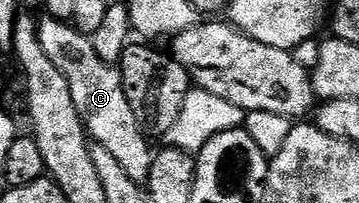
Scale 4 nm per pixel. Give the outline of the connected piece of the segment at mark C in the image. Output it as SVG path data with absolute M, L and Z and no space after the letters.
M46 16L38 23L38 35L48 60L52 60L56 68L60 68L64 80L68 80L68 88L72 88L72 101L86 125L87 134L93 141L108 148L108 152L112 152L116 160L120 160L124 172L128 172L132 180L139 184L145 183L150 177L150 166L154 162L154 154L150 150L152 142L142 133L140 124L136 124L132 104L128 104L128 96L124 96L121 69L100 60L100 56L96 56L96 48L92 48L90 38L75 30L73 25Z

